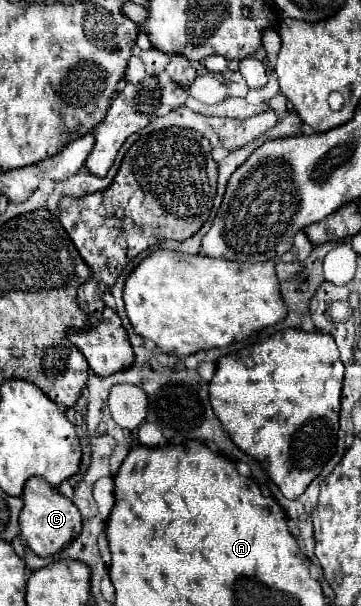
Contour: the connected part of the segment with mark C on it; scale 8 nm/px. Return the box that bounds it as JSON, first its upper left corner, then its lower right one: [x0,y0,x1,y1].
[20,478,82,558]

